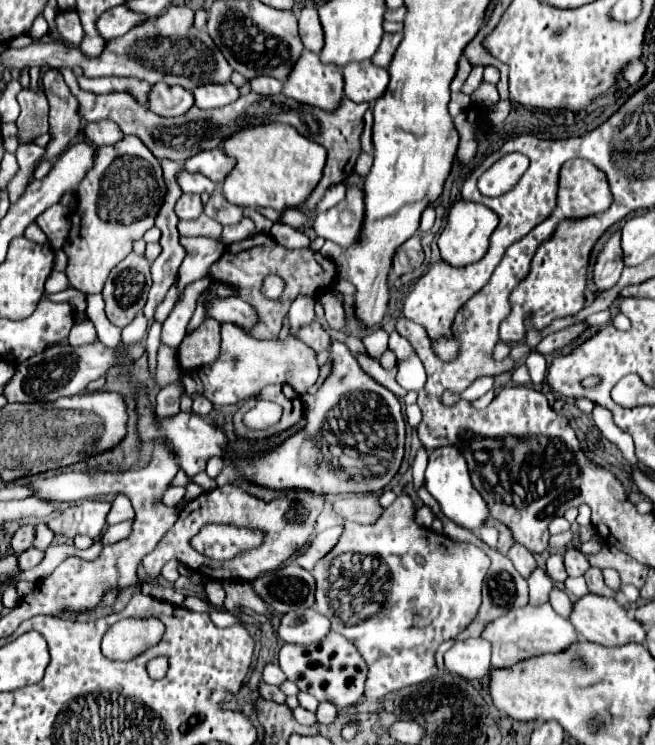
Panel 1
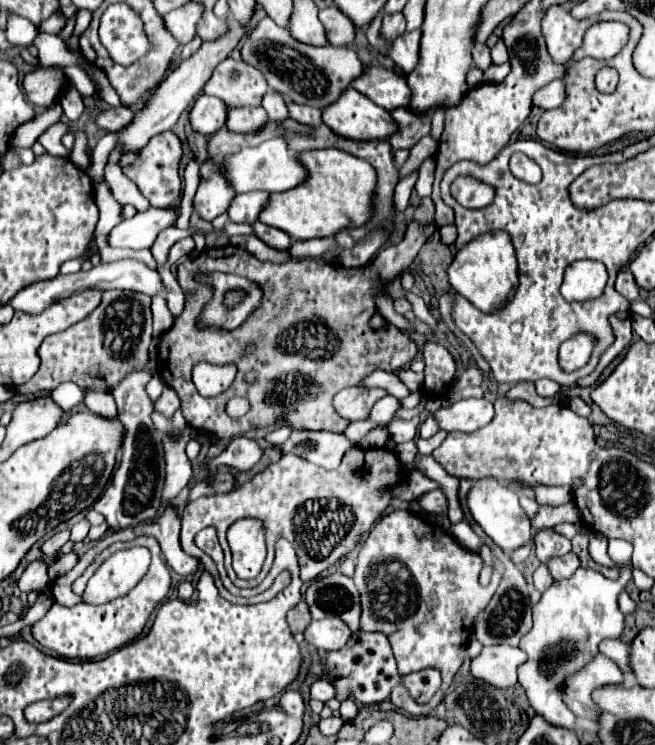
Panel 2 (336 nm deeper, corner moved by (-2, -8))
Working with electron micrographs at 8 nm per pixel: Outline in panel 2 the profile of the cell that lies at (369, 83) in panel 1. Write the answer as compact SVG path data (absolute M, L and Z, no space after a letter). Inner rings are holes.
M370 67L352 81L352 87L386 111L406 107L410 103L410 87L404 77L392 69Z

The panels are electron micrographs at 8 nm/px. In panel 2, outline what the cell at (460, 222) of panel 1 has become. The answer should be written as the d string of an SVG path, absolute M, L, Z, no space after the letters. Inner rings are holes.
M490 231L474 237L452 259L448 267L448 279L452 289L456 289L480 311L488 313L502 307L518 285L518 263L514 247L510 243L510 235L506 231Z

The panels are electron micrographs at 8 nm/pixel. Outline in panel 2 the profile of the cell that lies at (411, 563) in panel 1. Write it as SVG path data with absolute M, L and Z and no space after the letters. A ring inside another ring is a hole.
M394 509L382 519L374 523L374 527L366 533L364 541L360 543L358 559L356 559L356 571L352 575L354 585L360 591L360 631L380 631L388 635L388 641L392 645L398 671L400 675L416 673L428 667L440 669L442 671L442 687L440 691L428 701L428 703L418 703L404 685L396 685L390 693L390 701L394 707L402 709L404 713L410 715L426 715L432 711L440 699L444 697L446 689L450 687L456 671L460 669L464 657L466 657L466 645L468 639L474 631L474 621L476 617L486 609L488 601L492 599L500 577L502 577L502 565L500 561L494 561L494 573L492 581L488 587L482 587L478 583L478 575L484 567L484 561L478 553L466 551L456 539L452 539L442 527L438 525L428 525L424 523L424 517L410 513L408 509Z

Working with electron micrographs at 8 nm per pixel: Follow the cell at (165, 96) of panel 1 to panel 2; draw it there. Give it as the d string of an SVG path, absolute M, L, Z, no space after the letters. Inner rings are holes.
M198 95L192 109L190 109L190 125L192 131L202 135L212 135L226 123L226 105L218 97Z

